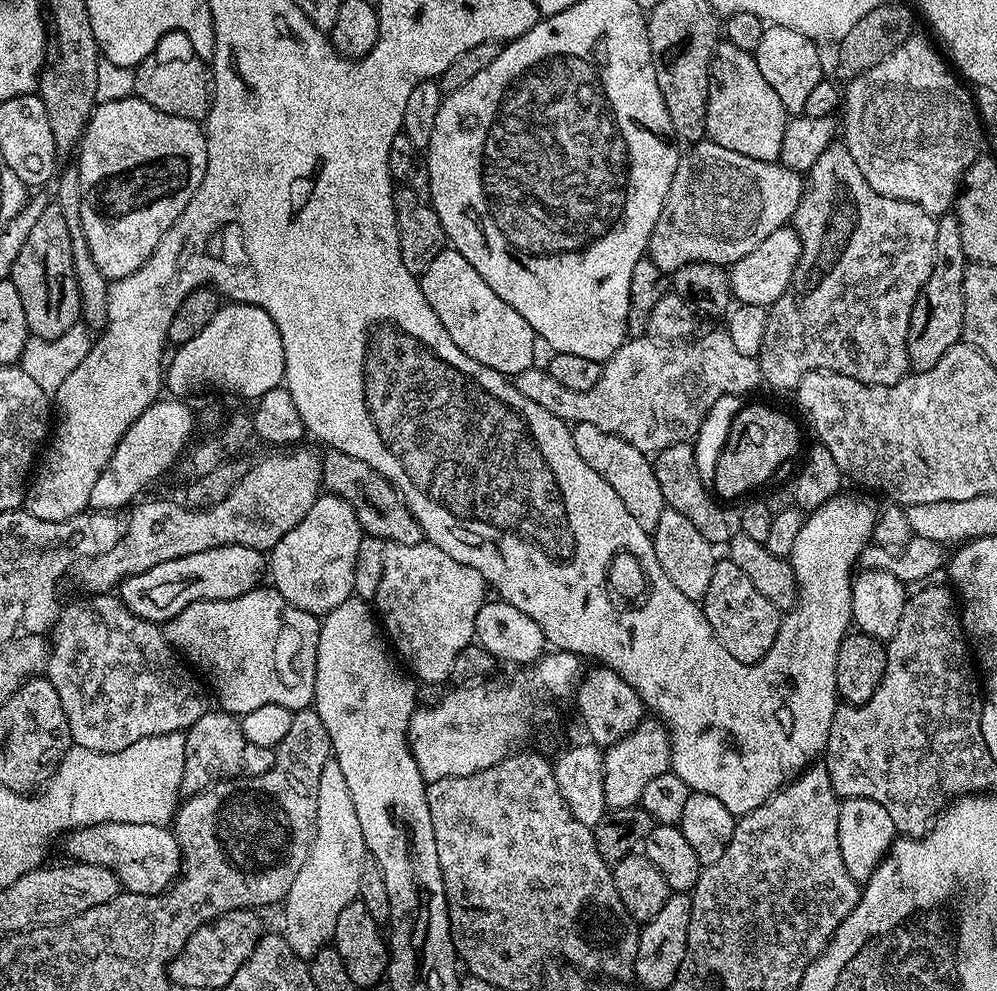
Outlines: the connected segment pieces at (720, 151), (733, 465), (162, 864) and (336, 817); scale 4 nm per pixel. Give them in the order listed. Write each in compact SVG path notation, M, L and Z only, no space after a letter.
M707 138L693 143L689 148L692 149L688 153L685 151L680 157L674 174L674 182L670 182L670 194L666 194L666 202L662 206L662 214L658 214L658 222L650 234L650 242L646 253L647 259L652 260L654 266L661 268L665 274L674 273L682 266L693 264L694 262L710 262L721 266L731 266L734 262L738 262L738 258L746 258L746 254L750 254L750 250L754 250L754 246L766 242L766 238L770 238L770 234L774 234L774 230L785 227L791 221L792 215L798 210L798 202L804 197L806 187L801 173L785 168L779 162L746 158L742 154L734 154L734 150L726 150L726 146L718 146L713 140Z
M750 402L745 403L743 405L743 408L741 409L740 413L737 414L737 417L734 418L733 425L730 426L730 434L728 439L726 439L725 448L721 452L721 457L718 458L718 464L717 469L714 470L714 478L712 480L711 487L714 489L715 495L719 497L721 501L724 500L732 500L735 498L735 496L744 496L747 497L749 494L747 492L752 492L755 490L755 488L760 488L769 483L769 480L771 478L771 475L774 474L775 470L778 469L778 466L781 466L782 463L786 463L788 461L791 461L793 459L794 454L796 451L798 451L800 448L800 428L798 425L795 424L794 421L791 420L790 417L787 416L784 412L779 412L776 408L771 408L768 404L750 404Z
M95 824L67 833L63 844L75 863L93 864L110 870L120 879L121 889L134 894L158 896L167 892L182 867L176 833L162 824Z
M334 758L328 760L318 780L317 805L318 818L310 854L282 902L283 938L303 960L310 960L335 937L338 915L359 897L361 874L368 856L350 788Z

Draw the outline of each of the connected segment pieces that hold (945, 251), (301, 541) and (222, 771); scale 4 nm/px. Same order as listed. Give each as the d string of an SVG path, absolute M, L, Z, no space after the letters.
M945 214L937 219L938 242L936 243L936 261L932 267L926 286L922 286L920 297L914 302L914 310L910 314L910 330L908 331L908 362L916 372L925 372L938 366L938 358L950 350L950 346L961 343L964 334L964 295L962 282L966 257L962 250L962 230L955 214Z
M321 494L306 510L306 518L286 534L286 538L279 540L270 549L270 576L272 572L271 587L275 588L290 606L298 606L298 610L306 610L317 618L323 618L327 612L334 610L334 606L342 606L346 598L353 595L354 586L354 558L358 558L358 542L362 535L362 529L350 502L346 502L340 496Z
M206 710L194 726L190 726L186 733L186 762L182 766L181 793L185 797L198 794L206 790L211 784L219 780L235 780L246 776L266 774L276 761L276 753L266 746L254 746L242 734L239 719L230 712L223 710Z

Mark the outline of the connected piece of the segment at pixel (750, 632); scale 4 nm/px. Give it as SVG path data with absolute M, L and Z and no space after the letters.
M727 558L717 563L702 607L706 622L710 622L718 642L722 642L722 646L726 646L726 650L743 664L757 664L770 650L780 629L781 609L772 605L763 594L758 594L750 578L746 578L746 574L742 574L742 570Z

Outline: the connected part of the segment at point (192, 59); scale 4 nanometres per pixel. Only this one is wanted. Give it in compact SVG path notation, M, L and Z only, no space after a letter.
M185 32L166 33L158 42L158 46L154 46L154 50L150 50L150 54L146 54L146 58L142 58L140 63L136 65L134 73L135 95L150 102L150 106L154 106L154 110L162 110L162 114L174 114L178 118L197 122L207 120L208 111L212 105L213 83L210 68L200 57L198 50L194 50L194 42L190 42L190 38Z

